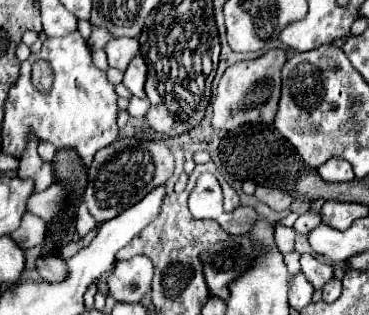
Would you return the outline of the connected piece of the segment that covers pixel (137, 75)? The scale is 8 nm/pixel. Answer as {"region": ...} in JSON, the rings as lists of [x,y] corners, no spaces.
{"region":[[[135,56],[135,60],[131,60],[129,68],[125,70],[125,78],[123,84],[131,90],[133,96],[137,98],[145,98],[145,80],[147,80],[147,64],[141,56]]]}

